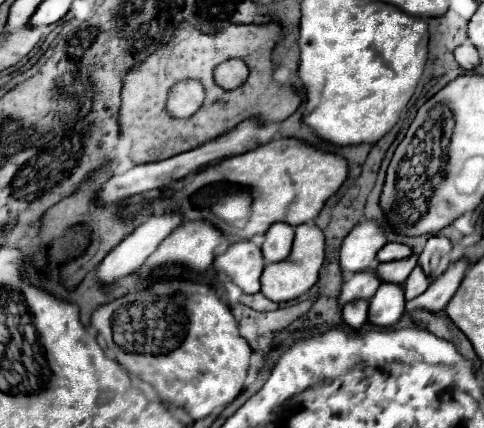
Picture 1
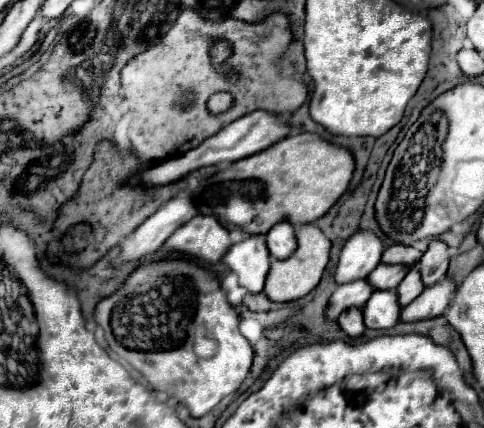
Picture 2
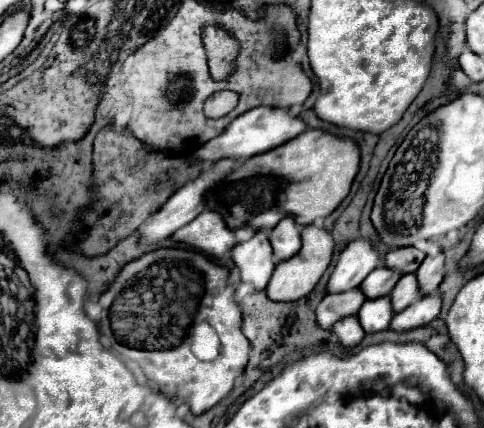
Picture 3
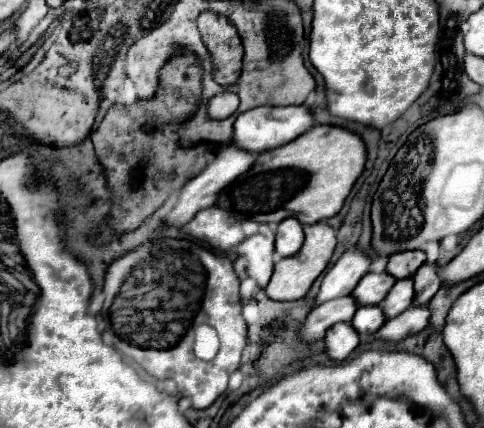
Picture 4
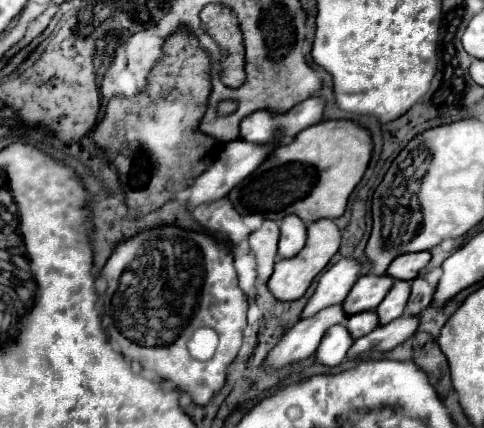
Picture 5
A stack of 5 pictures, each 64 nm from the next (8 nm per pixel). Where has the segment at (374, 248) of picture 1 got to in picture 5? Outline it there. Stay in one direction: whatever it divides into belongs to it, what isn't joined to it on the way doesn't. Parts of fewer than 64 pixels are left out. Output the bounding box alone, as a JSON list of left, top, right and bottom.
[302,256,362,318]

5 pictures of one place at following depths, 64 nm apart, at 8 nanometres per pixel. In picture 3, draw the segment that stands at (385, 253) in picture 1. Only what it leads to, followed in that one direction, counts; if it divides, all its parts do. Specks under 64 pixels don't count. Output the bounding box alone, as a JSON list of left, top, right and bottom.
[386,248,426,274]

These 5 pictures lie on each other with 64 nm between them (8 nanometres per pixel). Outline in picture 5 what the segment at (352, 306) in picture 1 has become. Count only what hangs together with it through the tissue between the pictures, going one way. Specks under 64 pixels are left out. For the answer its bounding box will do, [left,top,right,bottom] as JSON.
[316,324,354,366]

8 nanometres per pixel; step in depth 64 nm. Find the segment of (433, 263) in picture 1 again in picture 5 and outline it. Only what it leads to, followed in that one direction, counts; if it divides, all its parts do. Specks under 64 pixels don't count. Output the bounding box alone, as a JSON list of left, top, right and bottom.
[406,272,436,314]

